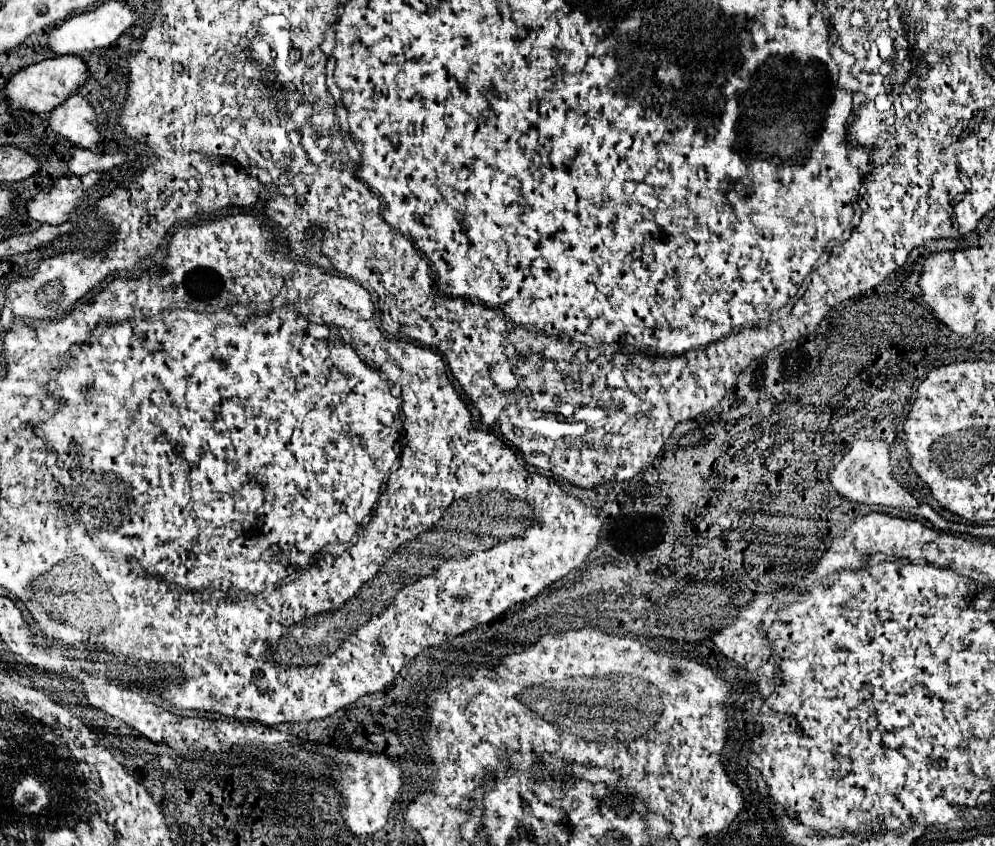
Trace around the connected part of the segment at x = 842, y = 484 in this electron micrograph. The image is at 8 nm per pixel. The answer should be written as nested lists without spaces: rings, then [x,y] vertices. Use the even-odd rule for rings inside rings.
[[[856,440],[850,448],[850,452],[838,462],[838,466],[830,472],[830,484],[834,488],[834,492],[850,502],[858,502],[858,504],[868,504],[868,506],[888,506],[888,508],[898,508],[902,512],[906,512],[908,516],[920,518],[930,522],[934,528],[938,530],[948,530],[948,532],[958,532],[958,534],[966,534],[962,532],[968,524],[954,524],[954,522],[946,522],[942,516],[938,516],[930,506],[920,504],[914,500],[914,496],[910,492],[906,492],[892,476],[892,466],[890,466],[890,456],[888,456],[888,446],[886,442],[878,442],[878,440]]]

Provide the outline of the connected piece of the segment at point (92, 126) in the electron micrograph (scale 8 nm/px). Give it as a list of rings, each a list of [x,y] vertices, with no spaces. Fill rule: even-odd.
[[[70,94],[56,110],[48,112],[46,128],[80,148],[92,148],[100,142],[94,110],[78,94]]]

